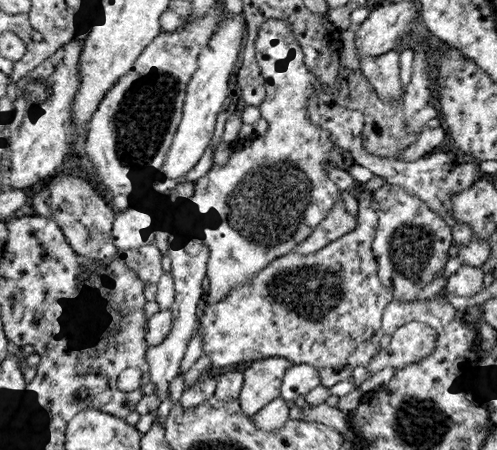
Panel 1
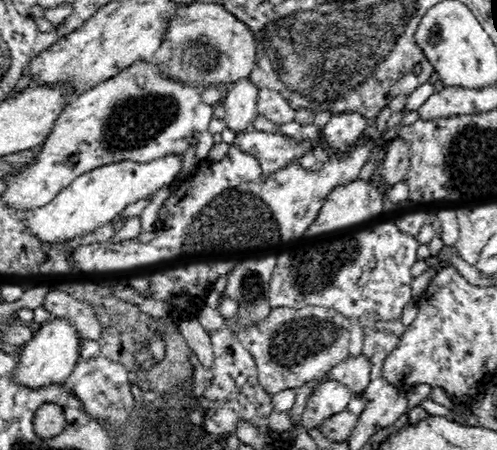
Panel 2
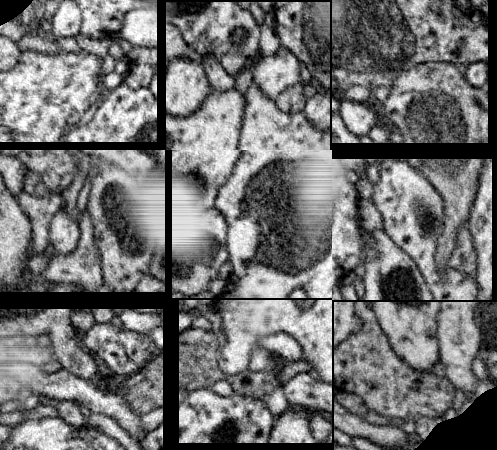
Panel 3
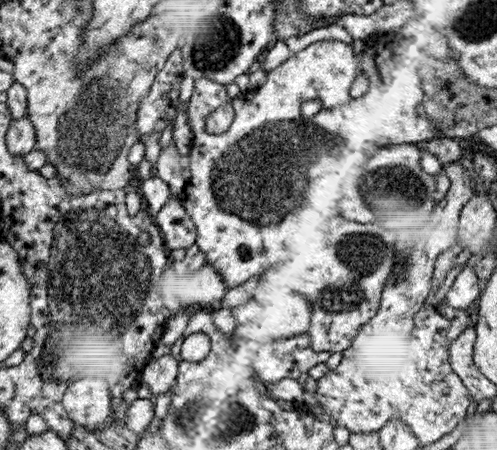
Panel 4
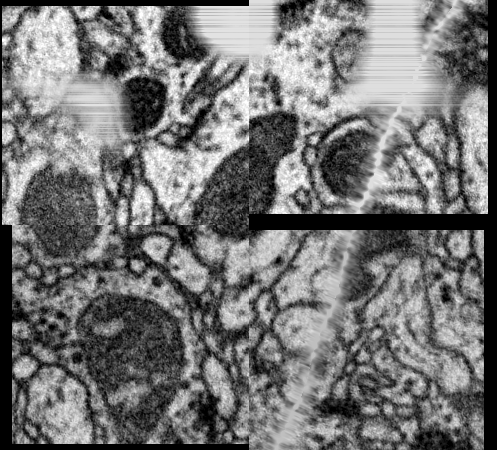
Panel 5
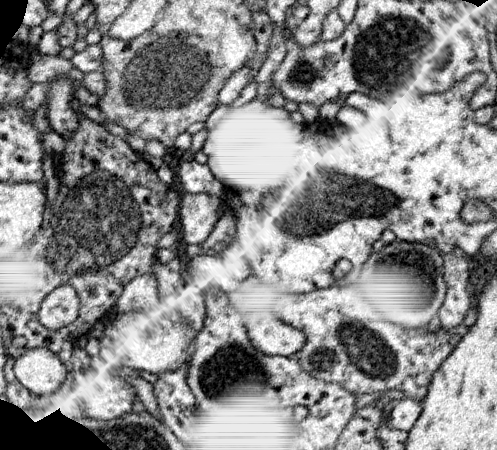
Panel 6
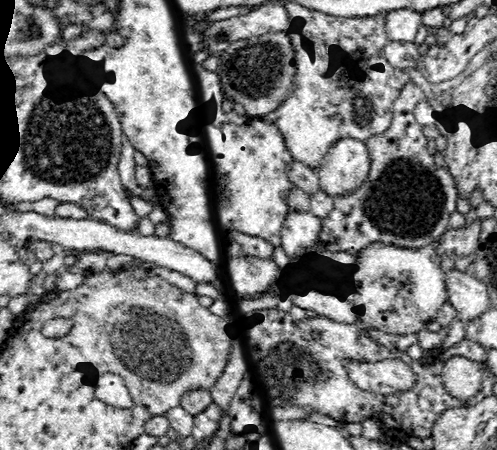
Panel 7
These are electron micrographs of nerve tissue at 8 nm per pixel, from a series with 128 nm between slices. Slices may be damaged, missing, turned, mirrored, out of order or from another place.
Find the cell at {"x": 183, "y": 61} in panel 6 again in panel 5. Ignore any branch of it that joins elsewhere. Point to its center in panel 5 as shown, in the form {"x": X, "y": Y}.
{"x": 54, "y": 219}

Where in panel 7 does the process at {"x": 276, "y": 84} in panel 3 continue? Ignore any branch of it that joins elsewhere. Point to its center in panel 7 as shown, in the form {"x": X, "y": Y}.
{"x": 301, "y": 229}

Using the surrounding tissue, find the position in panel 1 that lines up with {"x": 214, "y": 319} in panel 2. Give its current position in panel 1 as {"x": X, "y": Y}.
{"x": 384, "y": 179}

